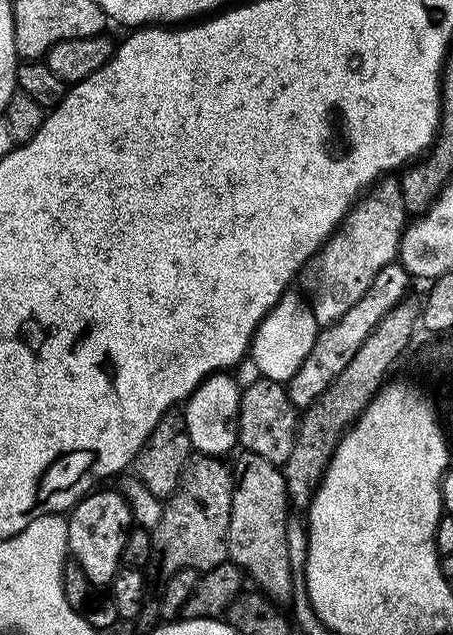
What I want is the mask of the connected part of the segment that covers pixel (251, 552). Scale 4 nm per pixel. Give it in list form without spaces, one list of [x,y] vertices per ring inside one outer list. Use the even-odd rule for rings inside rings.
[[[243,450],[242,456],[232,463],[234,492],[232,493],[232,513],[228,521],[226,554],[229,562],[240,567],[255,588],[273,599],[279,605],[286,605],[294,597],[292,565],[288,557],[288,496],[286,478],[279,464],[264,461],[256,453]]]

